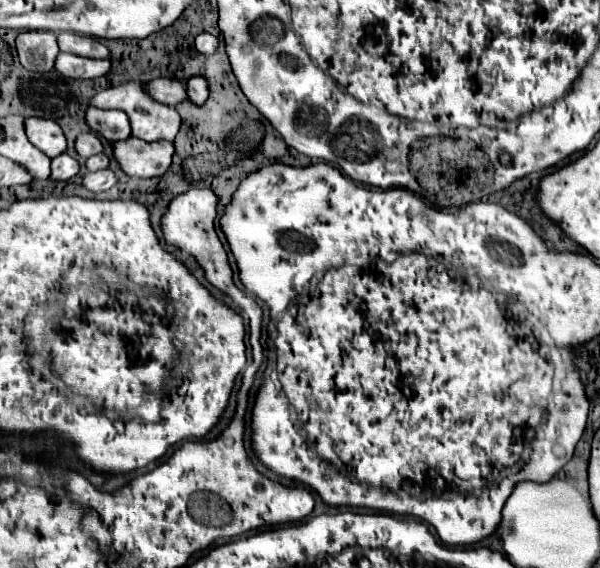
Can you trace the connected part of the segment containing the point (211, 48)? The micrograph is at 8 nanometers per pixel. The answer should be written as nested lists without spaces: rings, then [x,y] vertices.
[[[203,32],[203,34],[199,34],[199,36],[195,38],[195,46],[197,46],[197,50],[199,50],[201,54],[209,56],[209,54],[213,54],[213,52],[219,48],[219,38],[213,36],[213,34]]]

